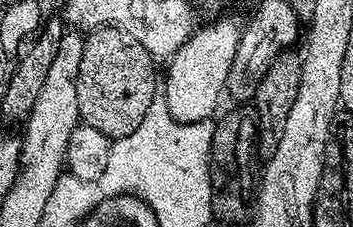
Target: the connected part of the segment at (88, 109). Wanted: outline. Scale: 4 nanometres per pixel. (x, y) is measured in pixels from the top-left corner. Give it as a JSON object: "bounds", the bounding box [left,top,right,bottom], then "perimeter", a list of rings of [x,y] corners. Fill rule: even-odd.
{"bounds":[77,25,159,140],"perimeter":[[[117,25],[101,26],[88,31],[85,34],[83,61],[79,64],[79,76],[77,77],[81,122],[91,128],[99,128],[99,132],[103,132],[103,136],[107,136],[110,140],[116,140],[135,132],[143,116],[147,116],[147,108],[151,108],[153,99],[159,94],[159,70],[156,70],[153,64],[155,64],[155,58],[149,54],[148,50]]]}

